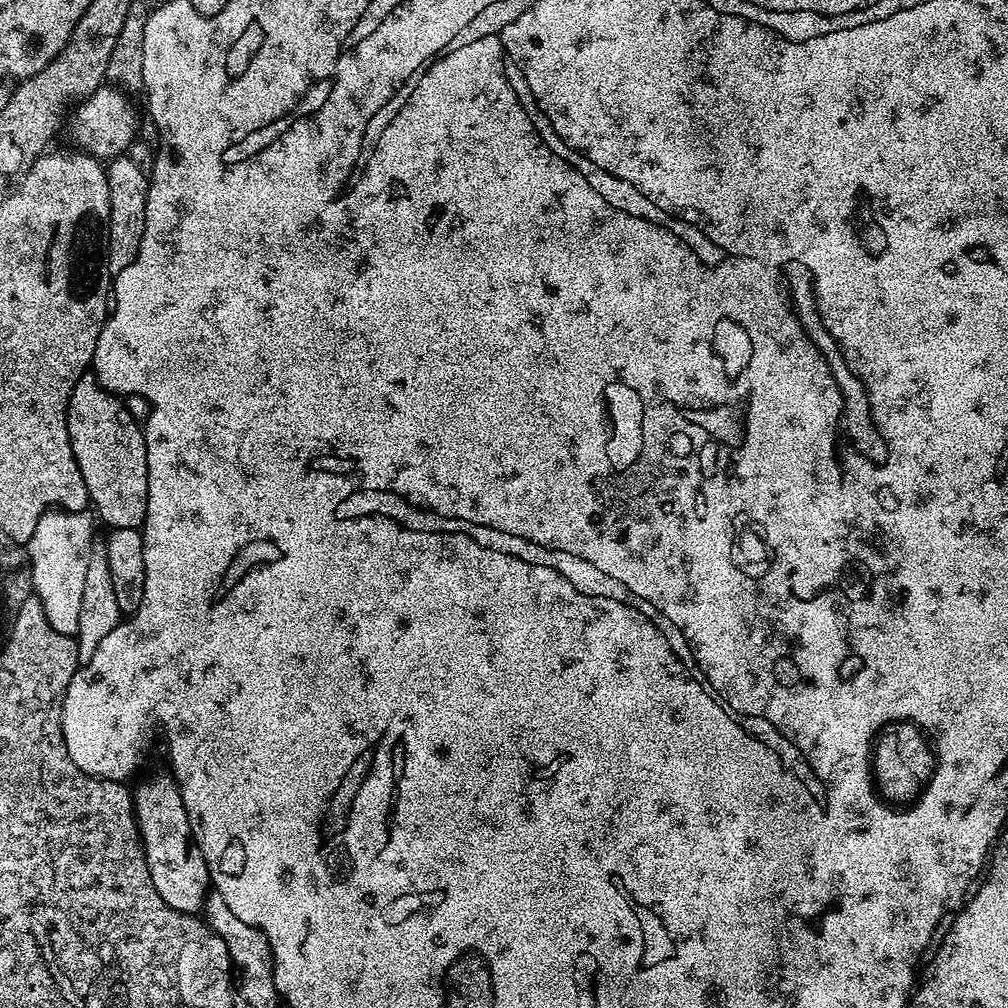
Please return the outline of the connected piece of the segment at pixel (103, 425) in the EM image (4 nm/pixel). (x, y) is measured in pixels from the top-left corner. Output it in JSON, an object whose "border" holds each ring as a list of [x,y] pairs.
{"border":[[[85,374],[78,378],[68,403],[68,433],[70,446],[74,450],[74,458],[78,462],[78,470],[82,470],[82,482],[86,482],[86,490],[95,515],[113,528],[140,528],[146,518],[146,502],[148,501],[148,467],[146,466],[146,442],[143,427],[132,417],[132,412],[123,404],[121,397],[115,392],[107,392],[95,375]]]}

